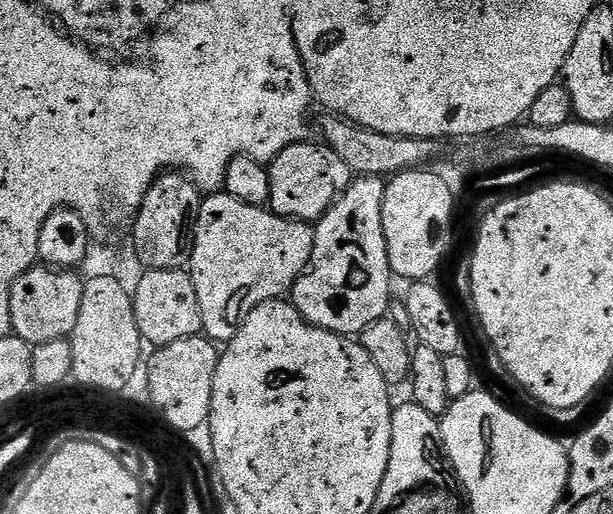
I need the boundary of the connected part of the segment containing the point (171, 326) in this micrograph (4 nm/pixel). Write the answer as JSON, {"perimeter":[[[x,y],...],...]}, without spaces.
{"perimeter":[[[186,269],[182,270],[148,270],[142,271],[143,275],[139,278],[135,290],[133,286],[133,312],[137,320],[139,335],[144,343],[158,348],[175,343],[176,340],[185,340],[186,338],[197,338],[203,334],[203,321],[201,320],[201,304],[197,304],[197,288],[193,288],[193,280]]]}

